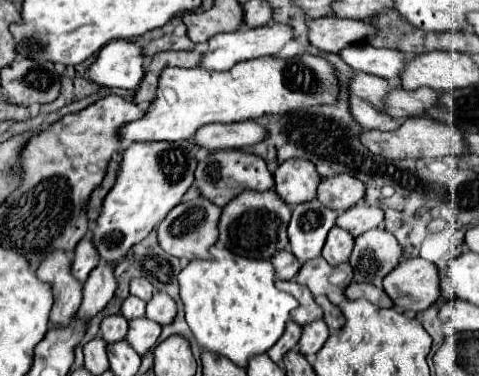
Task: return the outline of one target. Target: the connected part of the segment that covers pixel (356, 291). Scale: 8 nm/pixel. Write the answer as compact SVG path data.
M351 283L345 289L345 295L347 299L367 299L379 307L393 307L393 301L389 299L389 295L371 283Z

